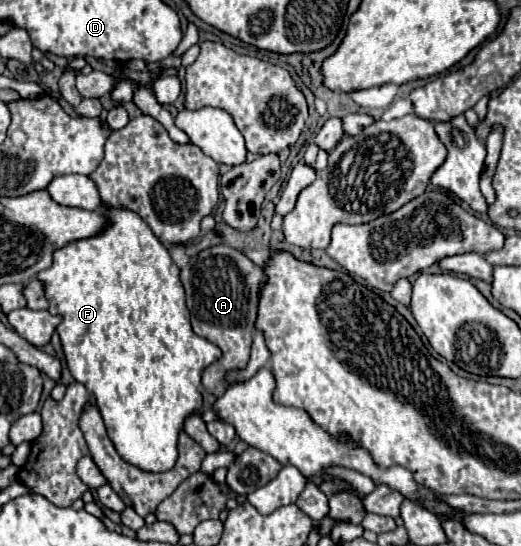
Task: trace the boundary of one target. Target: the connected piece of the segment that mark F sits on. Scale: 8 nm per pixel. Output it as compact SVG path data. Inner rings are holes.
M104 209L104 213L110 219L110 225L104 229L104 233L98 235L98 237L74 241L74 243L70 243L66 247L58 249L54 253L52 267L46 269L46 271L40 271L38 279L42 279L46 283L46 295L50 299L50 309L48 311L62 315L62 323L58 325L56 331L60 333L60 339L62 339L62 347L64 347L68 369L70 369L72 377L76 381L80 381L96 397L96 407L102 413L108 437L114 443L118 455L122 459L126 459L128 463L136 465L142 471L162 473L162 471L170 471L176 465L176 459L178 459L178 435L184 429L186 417L190 417L192 413L196 413L202 407L202 395L200 395L202 371L208 365L212 365L214 361L218 361L222 357L222 351L214 343L198 337L192 331L192 327L190 327L190 313L186 309L184 289L182 289L182 283L180 283L180 269L170 259L168 249L158 241L158 237L154 237L154 233L150 233L150 227L136 213L132 213L128 209Z

